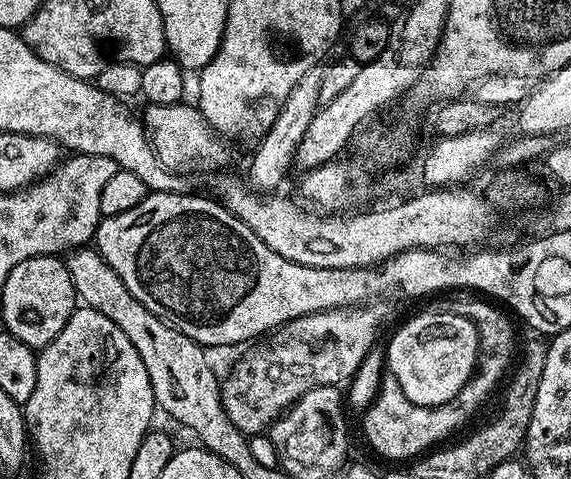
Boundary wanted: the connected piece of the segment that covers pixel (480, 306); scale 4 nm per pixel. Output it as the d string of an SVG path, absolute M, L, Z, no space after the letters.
M448 296L441 297L439 304L436 304L436 310L440 313L460 314L461 317L468 317L476 326L478 336L477 366L473 375L470 376L469 382L465 383L448 402L436 407L418 407L414 404L410 408L402 408L402 424L398 424L398 428L406 428L406 432L410 432L410 428L414 428L414 424L418 424L418 416L414 416L414 412L430 412L430 416L434 416L434 424L430 424L430 432L426 432L426 436L430 436L430 440L410 440L410 444L422 444L423 454L445 443L450 438L448 436L464 427L468 420L487 402L490 394L496 388L499 389L511 371L518 348L518 342L516 344L514 330L510 322L511 317L501 307L482 298L470 298L474 300L456 298L452 301L450 298Z

